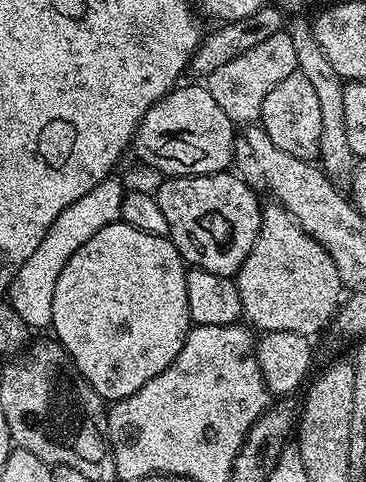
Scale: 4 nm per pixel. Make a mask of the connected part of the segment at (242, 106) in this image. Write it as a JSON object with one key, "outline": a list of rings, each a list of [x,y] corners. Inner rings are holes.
{"outline":[[[281,30],[275,36],[266,37],[261,44],[253,46],[245,53],[226,61],[206,76],[207,92],[221,105],[225,117],[229,117],[236,125],[251,125],[259,119],[261,105],[269,92],[273,90],[289,73],[298,71],[297,52],[293,50],[293,41],[287,36],[286,30]]]}

